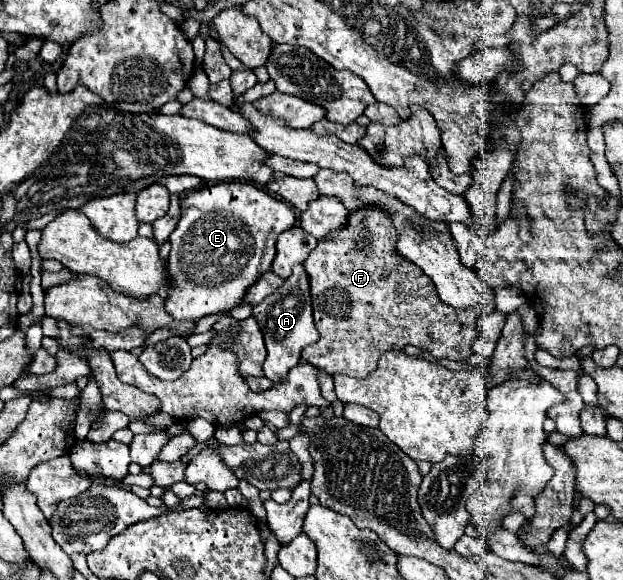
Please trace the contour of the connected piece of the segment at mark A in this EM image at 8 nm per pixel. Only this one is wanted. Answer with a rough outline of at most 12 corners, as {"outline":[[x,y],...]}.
{"outline":[[303,263],[253,317],[279,383],[319,339]]}

